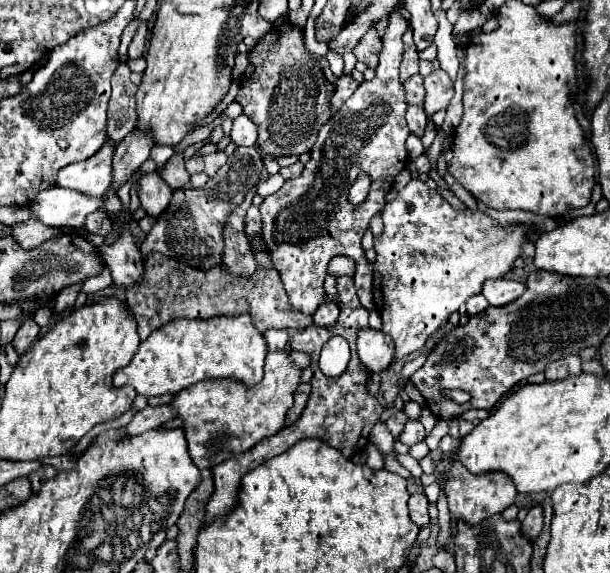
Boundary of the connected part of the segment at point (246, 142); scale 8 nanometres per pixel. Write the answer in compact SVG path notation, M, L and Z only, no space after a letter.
M241 114L239 118L233 120L231 140L237 146L255 146L255 142L257 142L257 126L245 114Z

